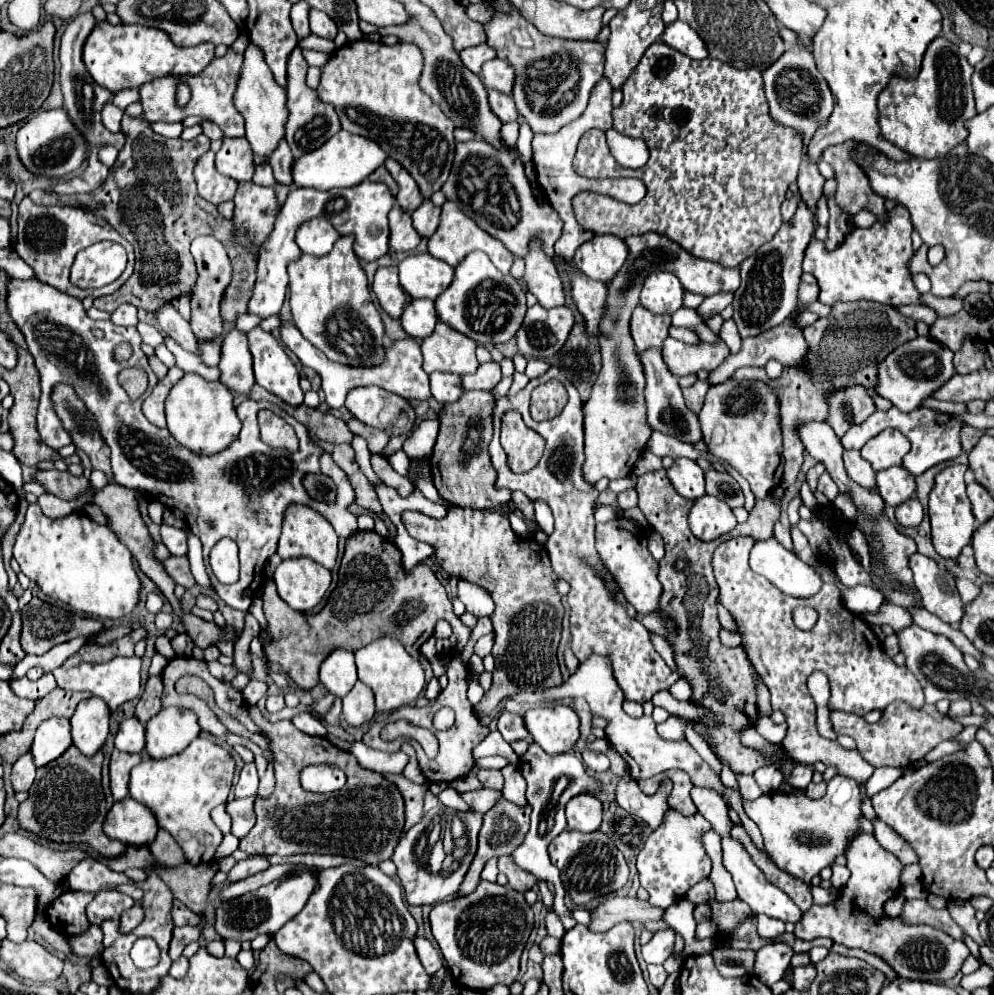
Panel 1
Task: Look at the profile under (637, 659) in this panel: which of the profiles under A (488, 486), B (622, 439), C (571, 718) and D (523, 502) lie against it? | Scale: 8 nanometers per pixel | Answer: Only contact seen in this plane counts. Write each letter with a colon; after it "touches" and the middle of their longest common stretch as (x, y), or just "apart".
A: touches (489, 454)
B: touches (583, 448)
C: apart
D: touches (524, 494)

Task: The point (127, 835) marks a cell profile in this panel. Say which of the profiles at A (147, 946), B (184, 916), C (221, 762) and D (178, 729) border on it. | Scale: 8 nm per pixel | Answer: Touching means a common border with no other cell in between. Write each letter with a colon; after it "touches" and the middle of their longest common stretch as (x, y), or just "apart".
A: apart
B: apart
C: touches (148, 808)
D: apart

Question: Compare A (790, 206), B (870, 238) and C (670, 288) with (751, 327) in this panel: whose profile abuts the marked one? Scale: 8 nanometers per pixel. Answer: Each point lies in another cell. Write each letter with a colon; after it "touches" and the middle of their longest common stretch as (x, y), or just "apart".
A: touches (794, 213)
B: touches (804, 255)
C: apart

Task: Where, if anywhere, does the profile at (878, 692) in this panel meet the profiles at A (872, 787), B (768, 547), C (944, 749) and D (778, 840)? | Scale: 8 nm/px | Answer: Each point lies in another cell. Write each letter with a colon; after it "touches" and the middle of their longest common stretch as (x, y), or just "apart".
A: touches (870, 776)
B: touches (777, 586)
C: apart
D: touches (849, 777)

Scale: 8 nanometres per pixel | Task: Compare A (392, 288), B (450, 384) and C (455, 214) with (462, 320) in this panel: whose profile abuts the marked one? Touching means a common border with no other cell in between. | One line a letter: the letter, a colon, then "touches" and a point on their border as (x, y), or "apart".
A: apart
B: apart
C: touches (488, 258)

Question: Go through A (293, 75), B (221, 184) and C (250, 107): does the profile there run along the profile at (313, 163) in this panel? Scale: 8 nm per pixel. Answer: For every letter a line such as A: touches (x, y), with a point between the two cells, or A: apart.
A: touches (319, 146)
B: apart
C: apart

